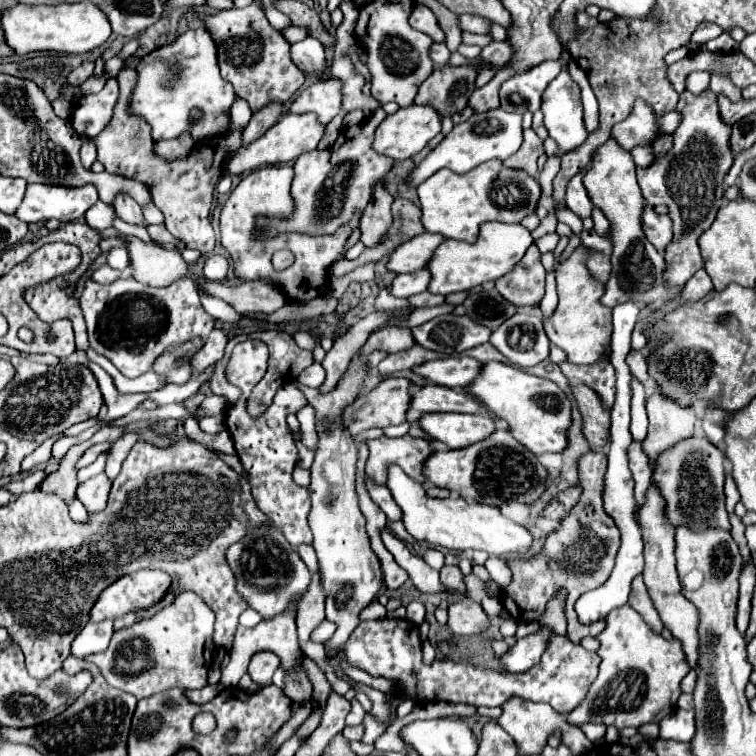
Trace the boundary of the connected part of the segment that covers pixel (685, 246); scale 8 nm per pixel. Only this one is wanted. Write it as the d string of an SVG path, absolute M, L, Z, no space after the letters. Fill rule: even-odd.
M685 89L679 95L675 111L681 115L681 123L673 133L673 147L663 157L655 157L649 167L637 167L637 181L647 203L669 207L673 241L665 251L667 281L671 285L683 285L703 267L697 239L713 223L723 205L723 179L731 169L735 155L729 143L731 125L721 119L717 95L711 89L705 89L699 95Z

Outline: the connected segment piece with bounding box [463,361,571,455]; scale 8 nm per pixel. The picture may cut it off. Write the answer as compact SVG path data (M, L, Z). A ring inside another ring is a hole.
M487 361L475 381L463 389L485 405L495 419L505 421L509 433L531 453L559 453L565 449L565 431L571 425L571 405L553 381L527 375L507 363Z

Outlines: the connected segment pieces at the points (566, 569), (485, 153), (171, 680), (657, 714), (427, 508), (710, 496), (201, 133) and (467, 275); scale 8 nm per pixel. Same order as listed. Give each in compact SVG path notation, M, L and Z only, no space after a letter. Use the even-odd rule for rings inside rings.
M589 451L581 455L577 461L577 475L579 475L577 487L581 489L577 505L561 519L561 527L547 535L545 545L537 555L529 559L505 561L507 567L511 569L511 583L503 589L503 605L507 613L519 623L539 621L553 595L559 589L565 589L567 591L565 619L569 627L569 639L573 643L579 643L587 635L595 637L603 629L603 621L597 621L593 625L581 625L575 617L573 605L577 597L603 585L609 579L609 571L613 571L615 555L621 543L619 529L615 527L611 517L603 511L601 485L605 469L607 469L607 455L603 451Z
M495 109L495 111L487 111L487 113L475 113L465 123L455 125L453 131L449 135L445 135L443 141L417 167L413 167L409 171L405 183L409 187L417 187L427 177L431 177L437 169L443 169L443 167L447 167L455 173L467 173L473 167L477 167L485 161L491 161L491 159L505 161L507 157L517 153L517 149L521 147L521 131L523 131L521 129L521 115L507 113L503 109Z
M183 591L171 605L163 607L153 617L115 631L107 651L85 659L91 659L101 669L109 685L123 689L137 699L155 695L169 687L201 689L208 684L211 657L205 653L205 642L214 632L214 623L215 613L205 605L205 601L191 591Z
M623 605L605 617L605 629L595 637L599 641L597 655L601 657L599 675L591 683L585 699L567 713L567 723L573 727L585 723L603 723L623 727L641 727L645 723L659 723L667 713L677 709L679 683L689 673L681 645L671 639L665 641L655 635L635 609Z
M389 465L387 469L387 489L391 491L395 503L403 513L405 529L415 537L415 541L427 541L431 545L439 545L451 551L469 551L481 549L489 555L505 559L509 553L525 551L531 545L531 533L517 525L515 521L501 515L497 507L491 505L469 505L463 497L447 497L437 499L429 497L423 485L403 473L397 465Z
M699 437L681 441L679 445L663 453L663 457L659 457L655 469L655 483L667 499L667 515L673 525L687 525L691 529L731 529L723 495L723 457L725 455L721 449Z
M189 29L173 43L151 51L139 61L137 73L139 79L133 91L131 111L135 115L143 115L151 123L151 135L155 141L173 139L183 131L191 131L195 143L201 143L227 129L229 119L225 117L225 111L231 107L235 91L219 73L217 45L205 29ZM193 107L201 109L203 117L191 127L189 111Z
M483 223L479 229L479 239L475 243L463 243L463 241L443 241L431 261L427 263L427 269L431 273L431 283L427 287L429 293L441 293L449 295L455 291L465 291L477 285L483 285L485 281L495 281L503 273L511 271L515 263L521 261L523 253L533 243L531 231L523 225L509 225L509 223Z

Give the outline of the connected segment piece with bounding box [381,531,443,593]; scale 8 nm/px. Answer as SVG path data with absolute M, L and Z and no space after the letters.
M383 531L381 537L383 537L383 545L387 547L387 551L395 557L397 565L409 573L409 579L415 583L417 589L421 589L423 593L441 593L443 591L441 583L439 583L439 571L433 571L423 559L413 555L405 547L405 543L401 539L397 539L393 533Z

